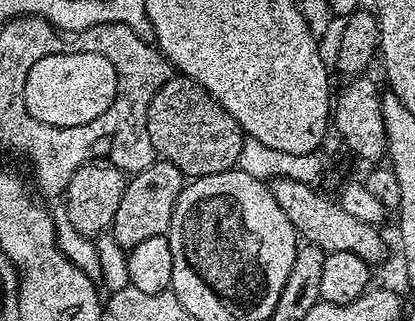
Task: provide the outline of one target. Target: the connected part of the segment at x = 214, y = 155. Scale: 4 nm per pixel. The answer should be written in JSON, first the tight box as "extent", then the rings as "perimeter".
{"extent":[148,76,246,180],"perimeter":[[[173,76],[160,86],[148,109],[148,131],[157,155],[174,164],[188,180],[233,169],[246,137],[238,120],[218,100],[183,76]]]}

